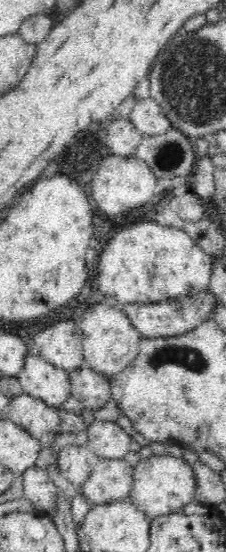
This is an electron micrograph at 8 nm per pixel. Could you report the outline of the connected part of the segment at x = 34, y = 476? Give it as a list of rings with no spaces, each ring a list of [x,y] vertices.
[[[33,466],[21,474],[24,498],[29,500],[44,515],[52,518],[55,514],[56,487],[51,481],[48,470]]]

